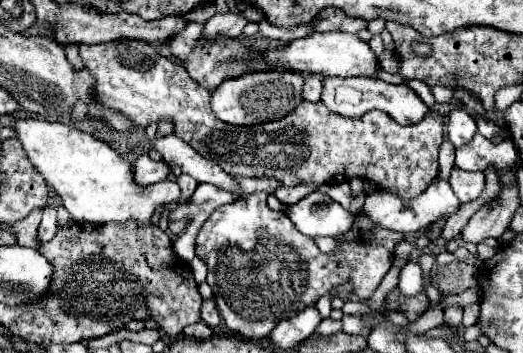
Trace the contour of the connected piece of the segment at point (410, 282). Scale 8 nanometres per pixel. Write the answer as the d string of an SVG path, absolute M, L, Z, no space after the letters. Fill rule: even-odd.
M406 263L404 269L400 271L400 281L398 281L400 293L406 291L406 295L414 293L418 295L422 291L422 269L418 263Z

